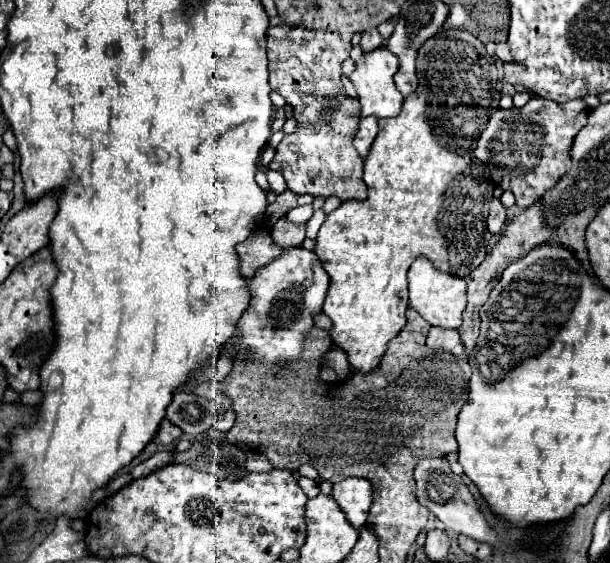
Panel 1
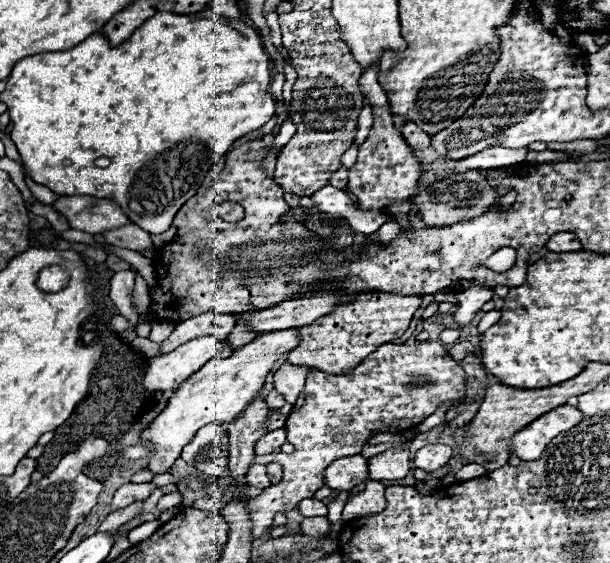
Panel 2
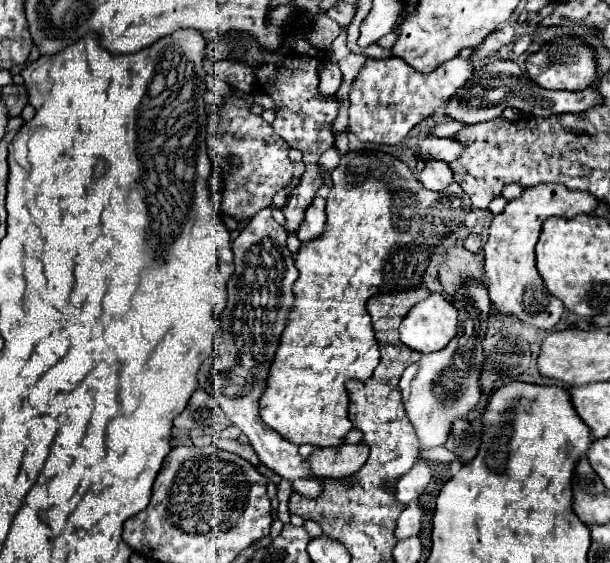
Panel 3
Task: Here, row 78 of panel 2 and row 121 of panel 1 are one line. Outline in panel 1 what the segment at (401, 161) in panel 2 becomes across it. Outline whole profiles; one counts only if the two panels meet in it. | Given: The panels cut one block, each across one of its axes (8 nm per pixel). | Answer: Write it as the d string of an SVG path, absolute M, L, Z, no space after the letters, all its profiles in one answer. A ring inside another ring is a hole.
M376 116L362 118L358 124L358 132L354 136L354 148L358 150L358 154L362 158L366 158L366 154L370 152L370 146L374 142L376 134L378 134L378 118Z

